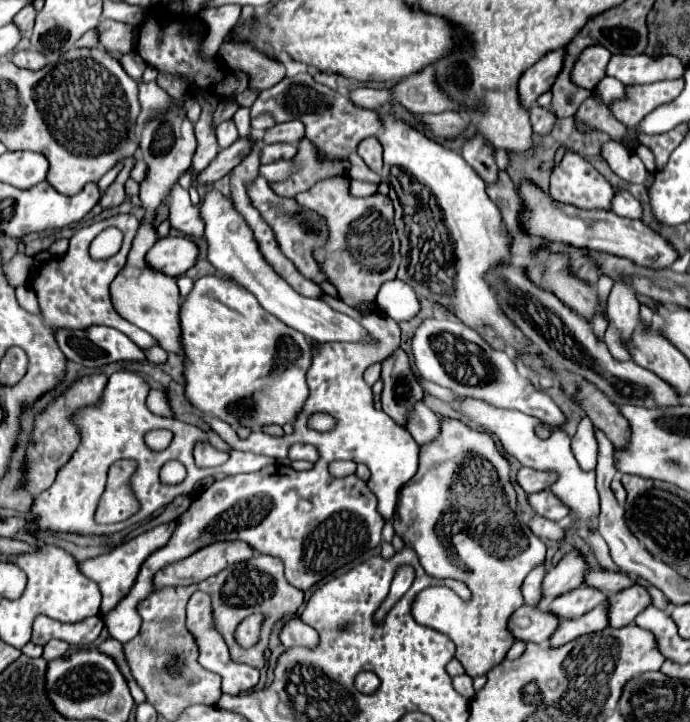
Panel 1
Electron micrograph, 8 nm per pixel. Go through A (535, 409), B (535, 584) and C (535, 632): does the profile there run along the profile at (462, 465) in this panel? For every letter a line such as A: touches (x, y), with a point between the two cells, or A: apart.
A: apart
B: touches (526, 578)
C: touches (508, 621)

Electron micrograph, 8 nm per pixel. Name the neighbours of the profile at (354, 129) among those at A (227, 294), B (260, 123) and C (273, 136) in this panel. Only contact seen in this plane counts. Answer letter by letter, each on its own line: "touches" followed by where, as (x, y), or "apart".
A: apart
B: touches (266, 113)
C: touches (295, 119)

